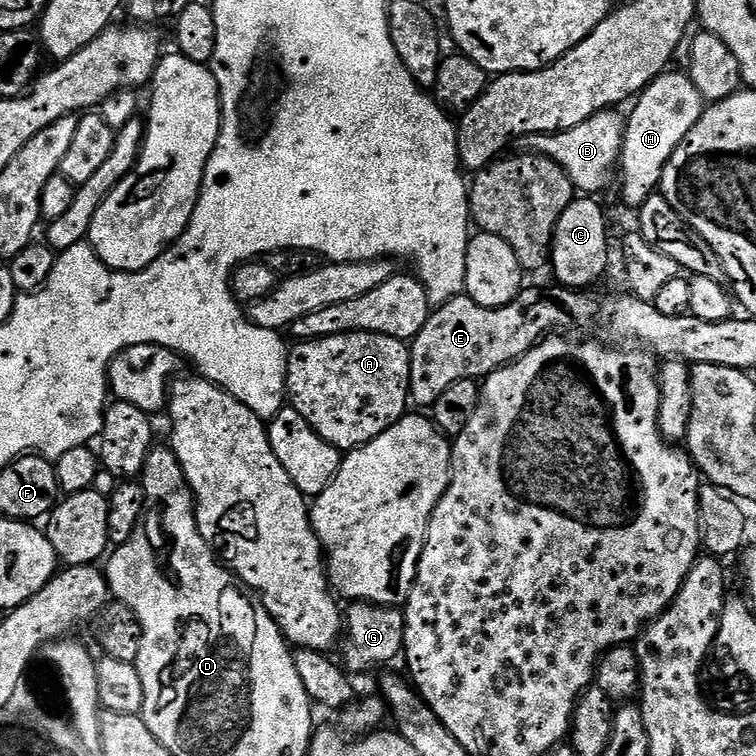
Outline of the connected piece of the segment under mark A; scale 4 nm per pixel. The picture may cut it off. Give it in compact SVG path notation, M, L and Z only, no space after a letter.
M347 332L321 340L301 340L291 345L288 354L287 403L313 430L335 448L351 450L378 438L394 422L398 422L410 408L410 348L398 338L369 332Z

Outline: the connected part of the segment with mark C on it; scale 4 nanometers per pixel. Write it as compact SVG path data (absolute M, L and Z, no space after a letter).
M576 198L558 218L556 233L552 239L550 268L556 271L561 285L573 290L588 287L608 268L608 220L604 208L596 198Z

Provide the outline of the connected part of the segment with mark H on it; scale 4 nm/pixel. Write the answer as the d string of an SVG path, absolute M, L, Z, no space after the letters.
M670 70L648 84L635 99L633 106L625 121L618 166L622 170L620 196L626 207L639 210L646 198L650 198L659 189L666 162L685 140L686 134L700 121L706 102L685 73L678 74Z

